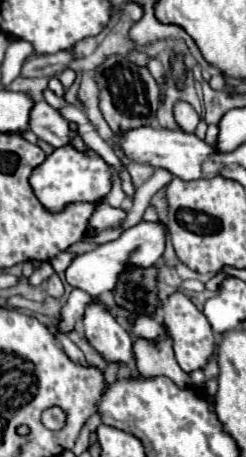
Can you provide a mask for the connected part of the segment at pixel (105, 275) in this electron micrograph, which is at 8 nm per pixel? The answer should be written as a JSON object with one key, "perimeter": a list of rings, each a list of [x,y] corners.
{"perimeter":[[[140,221],[138,225],[126,229],[116,241],[98,245],[96,249],[92,249],[88,253],[76,255],[66,269],[66,281],[72,287],[78,287],[78,289],[90,293],[92,297],[98,297],[104,291],[112,291],[116,287],[118,275],[122,271],[126,271],[130,265],[136,265],[136,267],[154,265],[164,253],[164,241],[166,241],[166,229],[164,229],[162,221],[156,221],[156,223]]]}

